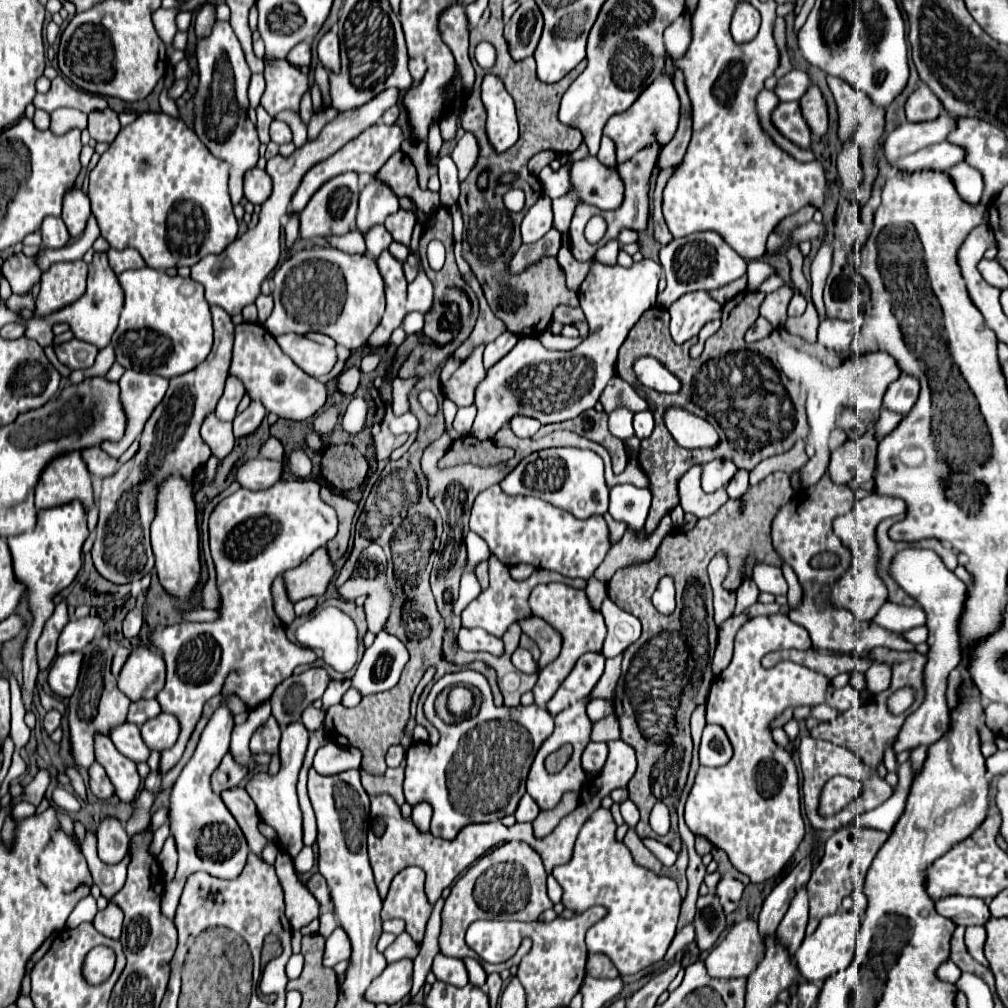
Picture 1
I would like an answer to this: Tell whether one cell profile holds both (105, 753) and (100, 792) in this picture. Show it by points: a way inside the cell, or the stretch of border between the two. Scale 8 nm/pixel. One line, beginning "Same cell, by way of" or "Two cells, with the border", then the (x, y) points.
Two cells, with the border (95, 762), (98, 762), (106, 770), (106, 773), (108, 774), (108, 777), (110, 778), (112, 785), (114, 785), (115, 787), (115, 797)

